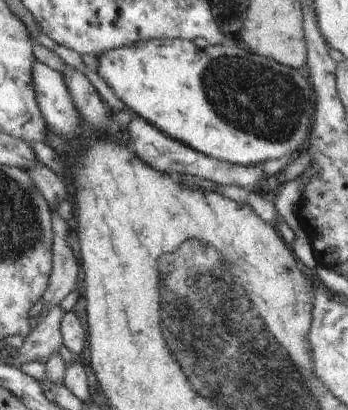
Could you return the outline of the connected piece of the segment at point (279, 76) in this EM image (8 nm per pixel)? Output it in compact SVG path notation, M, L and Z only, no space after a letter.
M155 38L114 47L113 49L99 54L97 59L98 70L96 70L96 72L128 109L134 111L136 115L142 117L146 122L149 122L152 126L155 126L169 137L183 142L191 146L194 150L204 153L216 160L242 166L259 165L260 163L267 164L268 162L279 165L286 163L288 158L290 158L296 150L301 152L304 144L306 144L308 140L315 111L315 96L313 94L313 88L306 76L304 76L299 69L293 69L289 66L277 63L271 58L250 51L245 46L226 43L222 45L209 45L204 49L200 49L200 47L194 45L194 41L187 41L186 39Z

